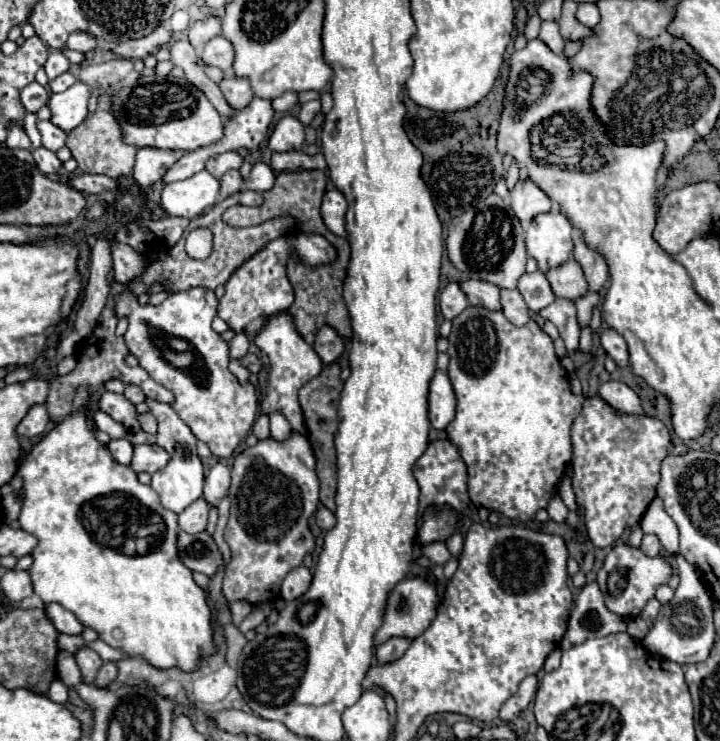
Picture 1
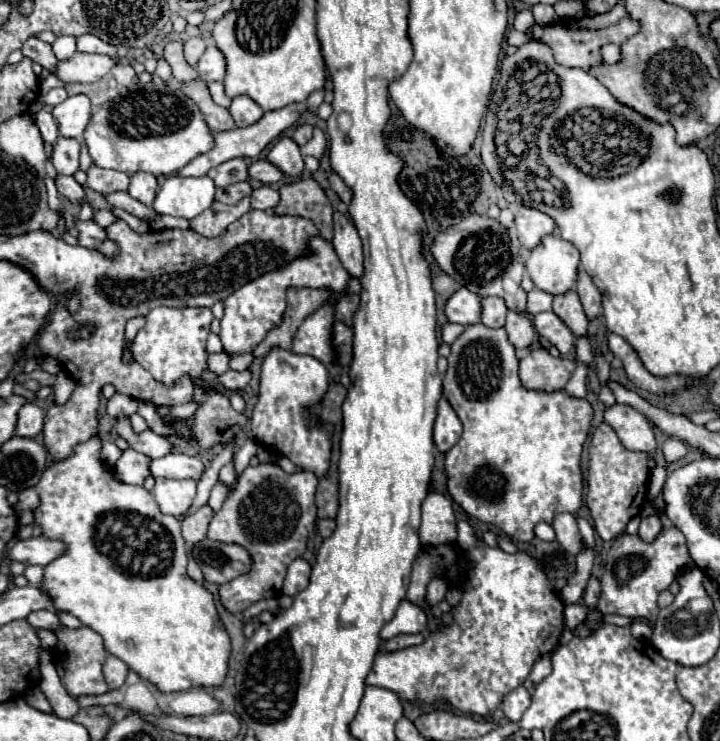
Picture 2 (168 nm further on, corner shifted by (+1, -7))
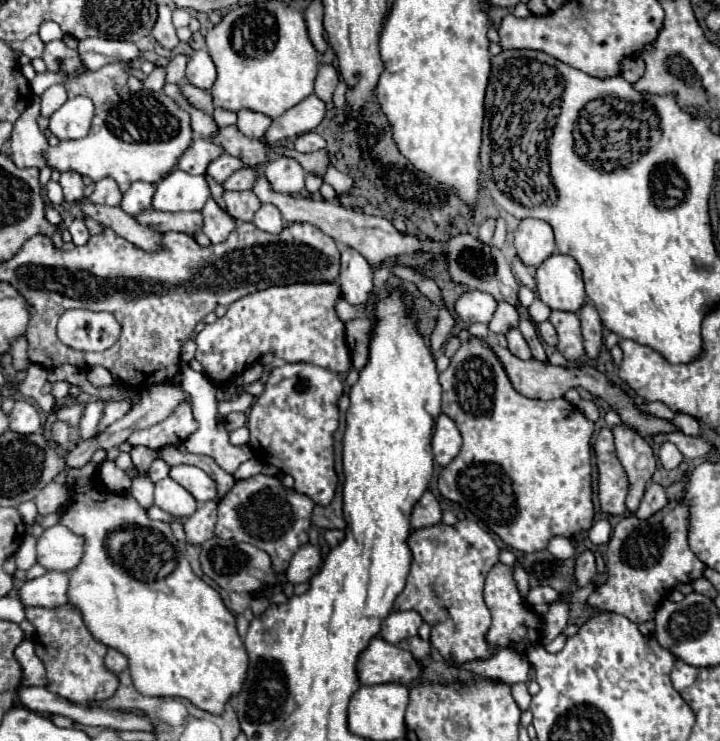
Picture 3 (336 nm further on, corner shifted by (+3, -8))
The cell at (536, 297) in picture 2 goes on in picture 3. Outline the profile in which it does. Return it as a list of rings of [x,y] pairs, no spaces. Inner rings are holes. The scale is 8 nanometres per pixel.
[[[536,298],[536,300],[530,304],[528,312],[530,312],[532,322],[540,324],[540,322],[544,322],[544,320],[550,316],[550,312],[552,312],[552,310],[550,310],[546,304],[542,304],[542,302],[540,302],[540,298]]]

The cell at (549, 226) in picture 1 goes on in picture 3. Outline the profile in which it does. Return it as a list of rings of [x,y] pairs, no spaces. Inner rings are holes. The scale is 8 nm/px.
[[[554,252],[536,268],[538,296],[552,310],[578,312],[586,302],[582,270],[572,256]]]

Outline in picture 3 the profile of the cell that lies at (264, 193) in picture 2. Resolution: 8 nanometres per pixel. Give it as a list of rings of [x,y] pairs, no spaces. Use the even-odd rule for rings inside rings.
[[[262,204],[258,208],[258,212],[254,214],[254,224],[260,230],[266,230],[266,232],[272,232],[272,234],[276,234],[284,228],[282,214],[278,212],[278,208],[274,208],[274,204]]]

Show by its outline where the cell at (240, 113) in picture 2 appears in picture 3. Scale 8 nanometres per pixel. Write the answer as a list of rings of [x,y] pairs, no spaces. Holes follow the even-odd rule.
[[[240,110],[238,112],[238,130],[248,136],[248,138],[262,138],[264,132],[268,130],[272,118],[268,118],[266,114],[260,114],[260,112],[254,112],[254,110]]]

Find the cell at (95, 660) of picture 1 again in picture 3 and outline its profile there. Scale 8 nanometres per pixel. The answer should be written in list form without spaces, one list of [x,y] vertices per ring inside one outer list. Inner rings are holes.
[[[62,606],[56,610],[48,608],[26,608],[26,618],[36,628],[36,654],[46,666],[48,690],[70,700],[70,702],[98,702],[110,698],[118,688],[118,676],[110,674],[104,668],[106,646],[96,642],[88,632],[82,616],[70,606]]]

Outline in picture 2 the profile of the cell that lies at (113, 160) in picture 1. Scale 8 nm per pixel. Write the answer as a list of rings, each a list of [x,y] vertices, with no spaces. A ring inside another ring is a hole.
[[[96,165],[88,169],[88,187],[100,195],[108,195],[114,191],[126,191],[128,183],[130,183],[130,177],[120,171],[100,169]]]

